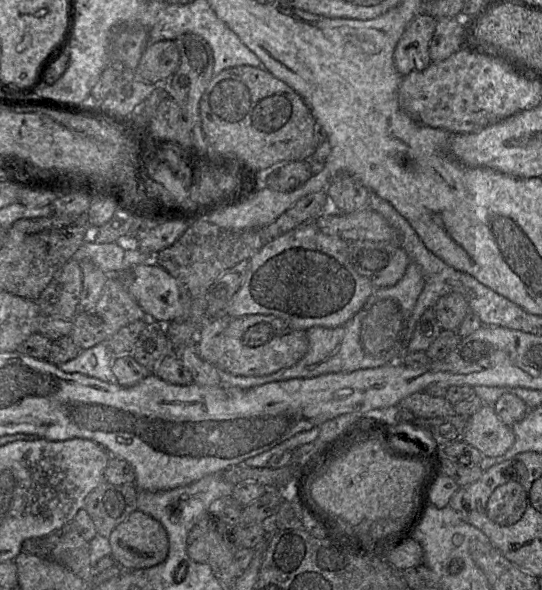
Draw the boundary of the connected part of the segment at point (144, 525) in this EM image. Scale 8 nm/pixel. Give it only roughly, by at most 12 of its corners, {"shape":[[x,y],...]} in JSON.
{"shape":[[136,510],[111,533],[123,569],[163,563],[164,526]]}

